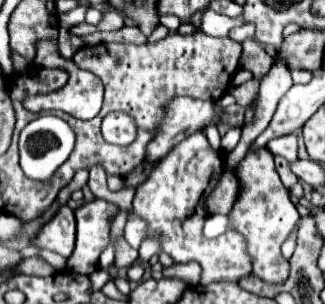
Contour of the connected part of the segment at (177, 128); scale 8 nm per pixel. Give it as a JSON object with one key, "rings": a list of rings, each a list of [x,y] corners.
{"rings":[[[175,97],[167,103],[167,119],[159,127],[159,135],[147,143],[147,159],[151,163],[159,161],[171,147],[175,147],[185,137],[193,135],[197,129],[207,127],[215,115],[215,103],[199,101],[191,97]]]}

